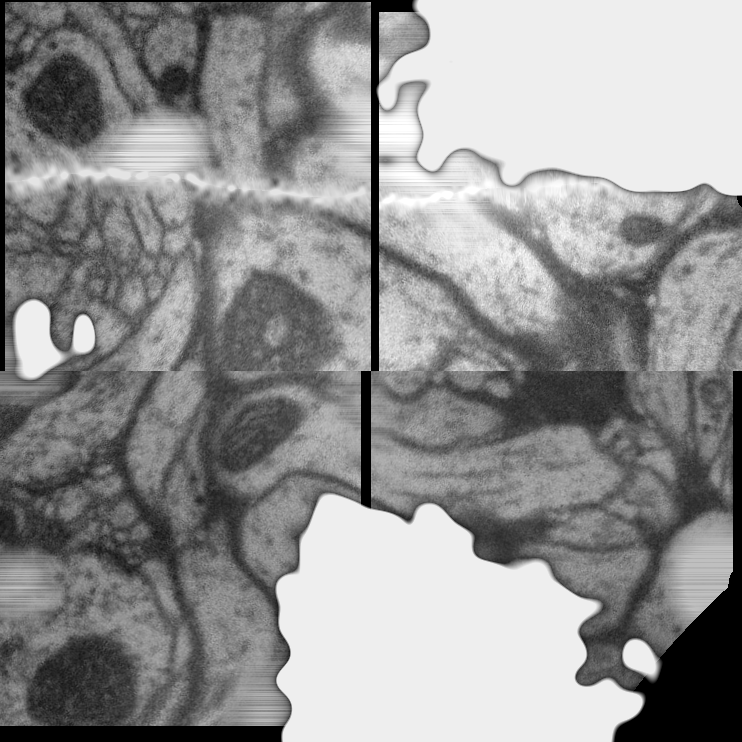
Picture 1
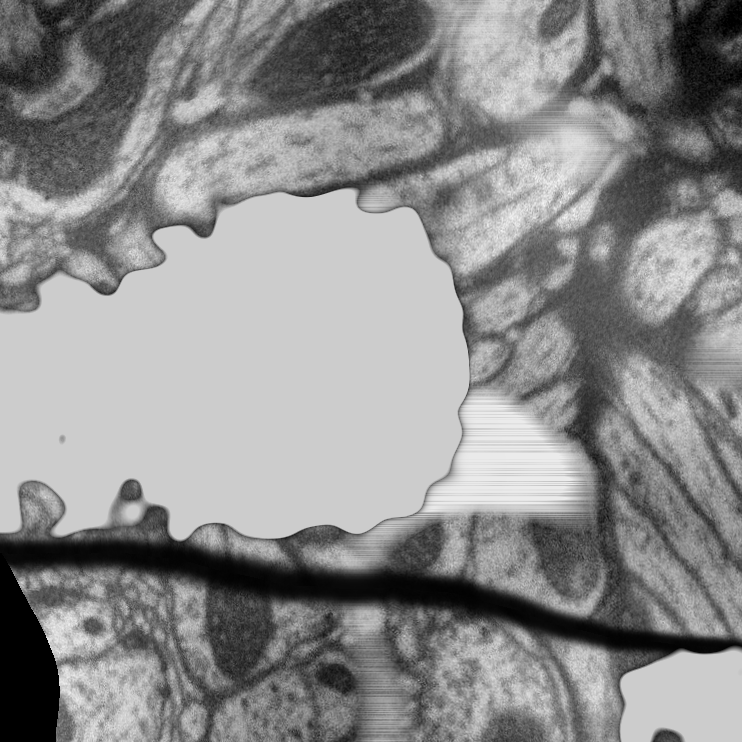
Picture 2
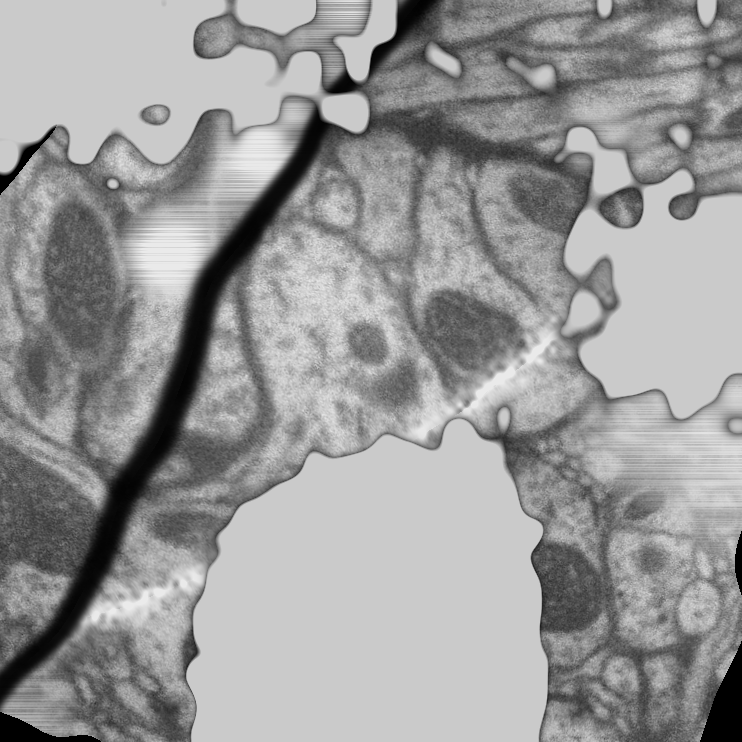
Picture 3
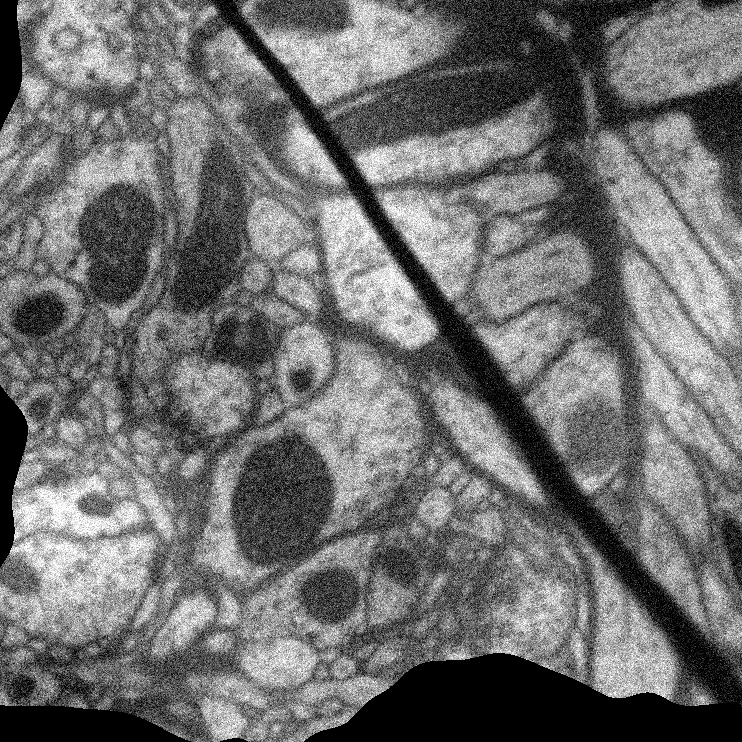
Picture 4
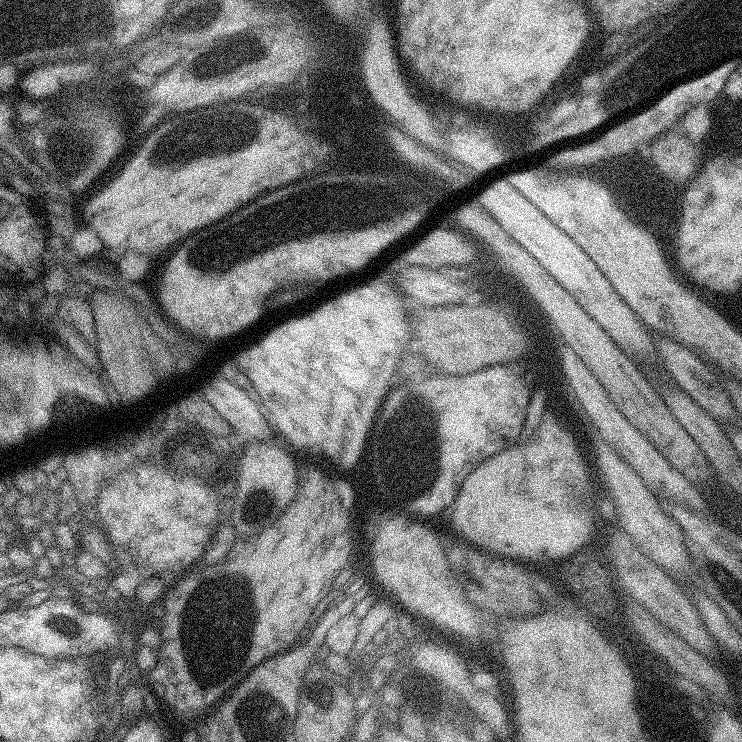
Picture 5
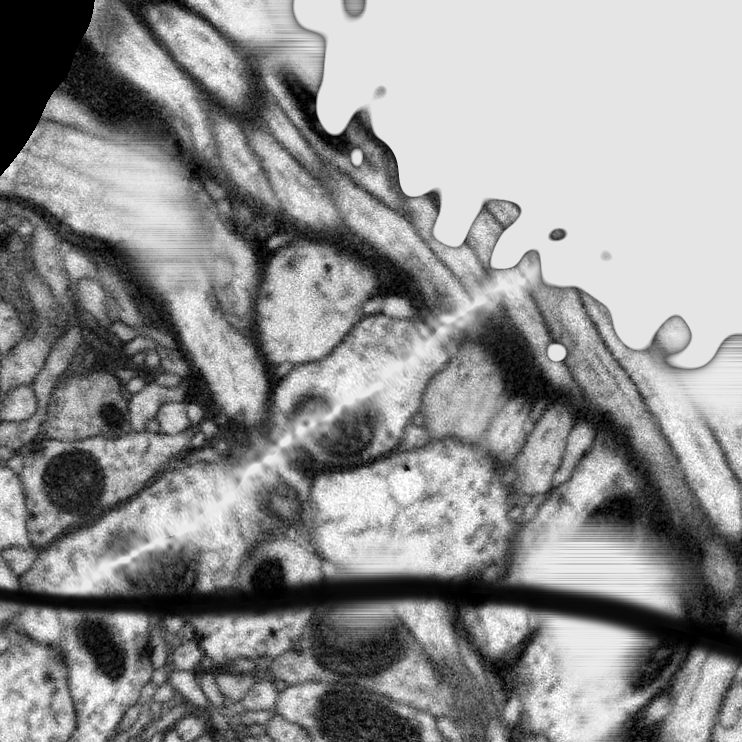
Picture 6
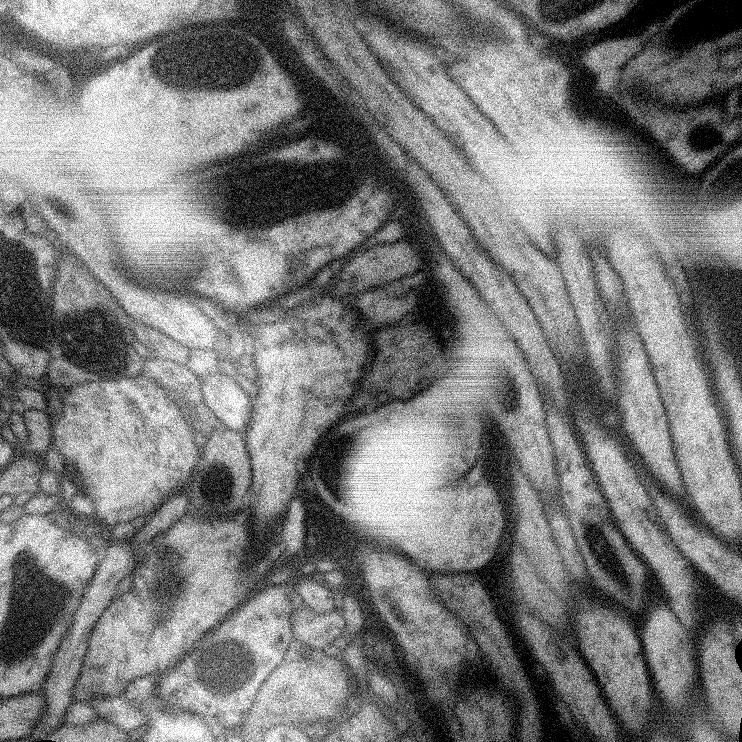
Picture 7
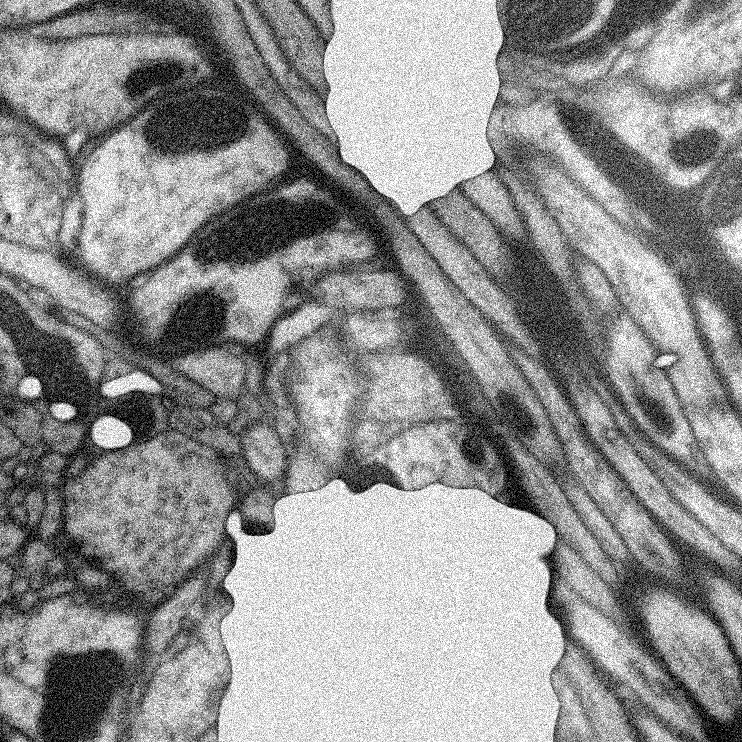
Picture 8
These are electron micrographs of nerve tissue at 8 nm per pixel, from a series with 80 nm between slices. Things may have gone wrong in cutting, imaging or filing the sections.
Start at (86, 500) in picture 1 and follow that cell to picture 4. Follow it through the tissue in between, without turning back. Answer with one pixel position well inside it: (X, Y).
(436, 507)

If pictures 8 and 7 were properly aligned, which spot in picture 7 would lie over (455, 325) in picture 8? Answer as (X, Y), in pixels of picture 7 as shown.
(445, 292)

